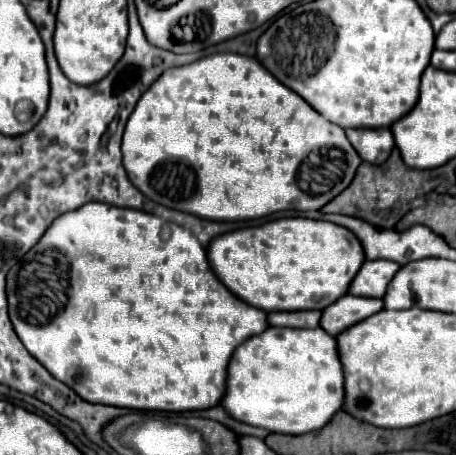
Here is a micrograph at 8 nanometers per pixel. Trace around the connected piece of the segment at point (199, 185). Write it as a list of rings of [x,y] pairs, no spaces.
[[[211,54],[163,72],[127,120],[123,166],[129,180],[153,202],[207,220],[251,220],[279,210],[321,210],[353,180],[361,158],[341,126],[325,120],[285,88],[253,56]]]

